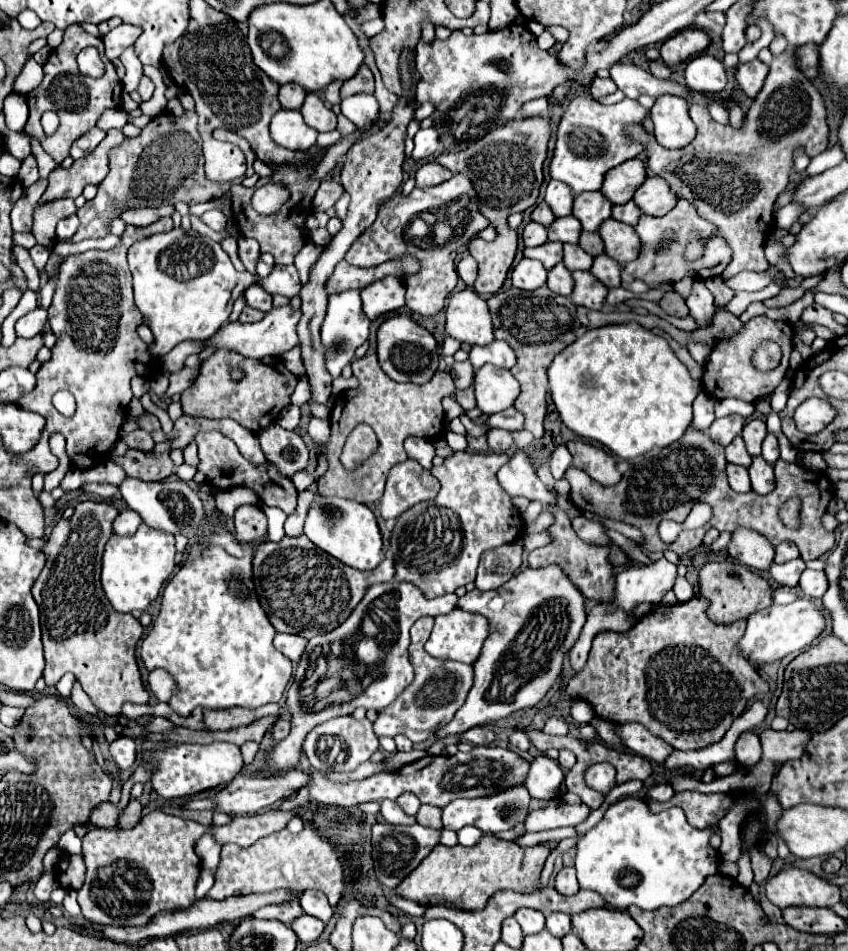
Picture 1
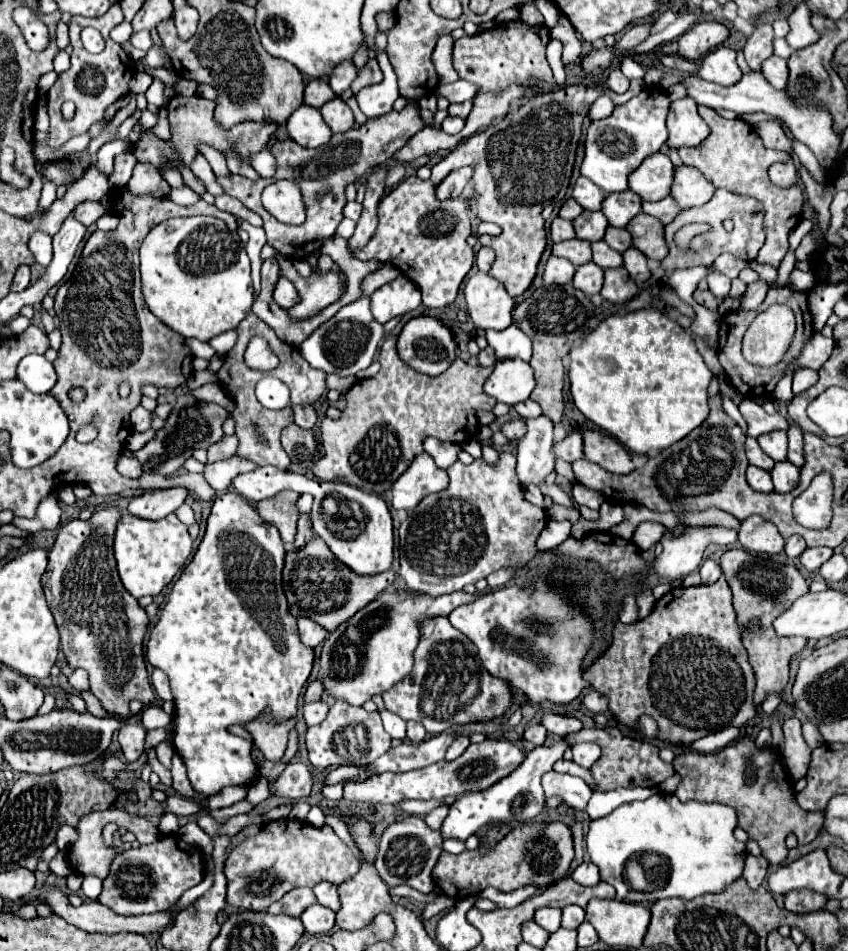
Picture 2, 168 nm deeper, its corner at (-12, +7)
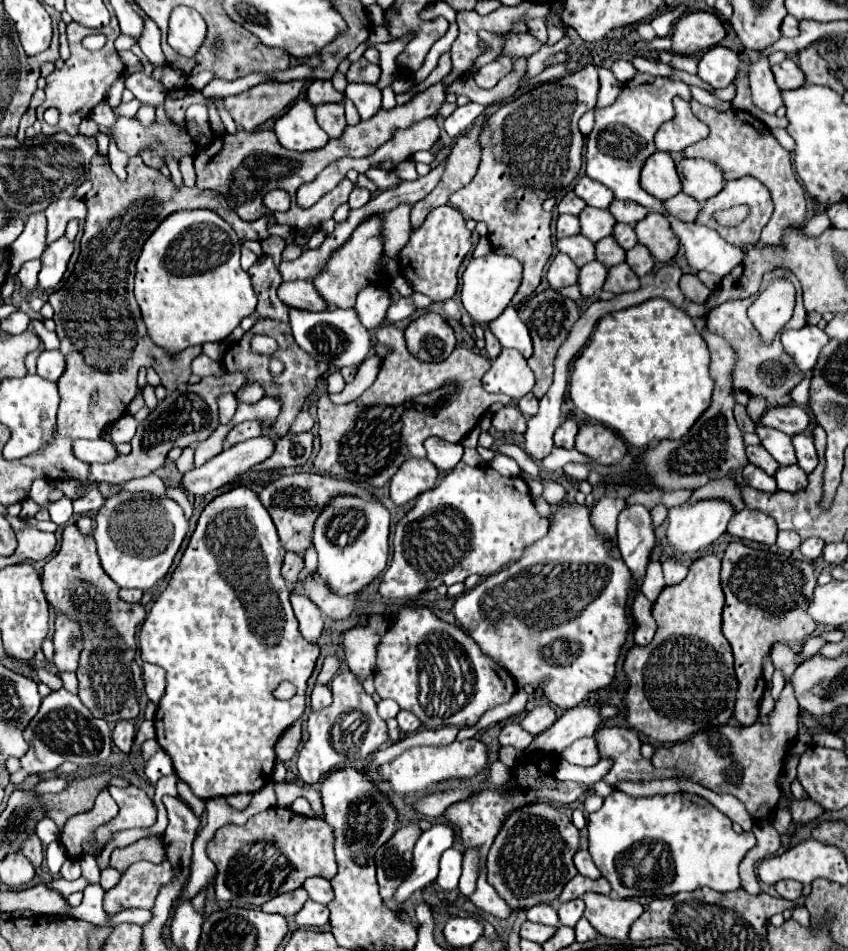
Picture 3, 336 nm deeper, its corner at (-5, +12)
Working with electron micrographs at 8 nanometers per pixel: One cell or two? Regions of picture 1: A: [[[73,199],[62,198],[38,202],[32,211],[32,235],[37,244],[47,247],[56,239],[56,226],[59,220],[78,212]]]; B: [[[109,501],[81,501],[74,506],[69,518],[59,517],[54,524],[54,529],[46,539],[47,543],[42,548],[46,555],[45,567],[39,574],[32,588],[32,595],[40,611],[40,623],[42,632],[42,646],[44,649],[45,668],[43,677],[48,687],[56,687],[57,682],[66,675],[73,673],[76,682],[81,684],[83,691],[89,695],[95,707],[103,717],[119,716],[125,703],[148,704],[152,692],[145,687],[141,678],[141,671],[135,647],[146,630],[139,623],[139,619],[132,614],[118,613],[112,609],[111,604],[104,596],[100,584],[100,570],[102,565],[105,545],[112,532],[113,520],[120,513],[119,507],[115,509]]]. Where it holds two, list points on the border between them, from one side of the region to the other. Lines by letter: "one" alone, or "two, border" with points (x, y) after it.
A: one
B: one

